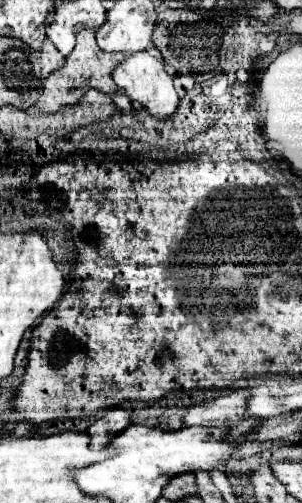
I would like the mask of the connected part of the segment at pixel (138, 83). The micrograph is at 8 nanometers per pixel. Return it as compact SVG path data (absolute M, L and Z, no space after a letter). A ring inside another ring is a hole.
M139 51L139 53L125 57L125 61L121 61L115 67L113 81L117 83L117 87L123 87L127 91L127 97L131 101L141 103L143 109L147 109L151 115L155 115L159 119L167 119L169 115L173 115L173 111L179 105L179 95L173 87L173 77L165 71L163 59L153 57L147 51Z

